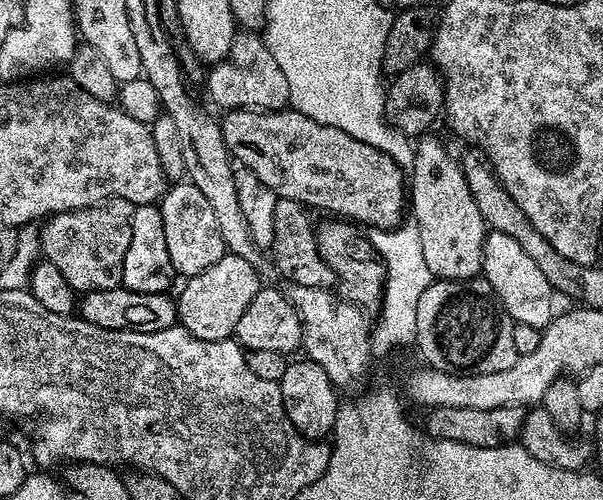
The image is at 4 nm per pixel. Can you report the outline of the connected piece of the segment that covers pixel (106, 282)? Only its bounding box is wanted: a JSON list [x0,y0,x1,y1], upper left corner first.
[42,199,135,293]

